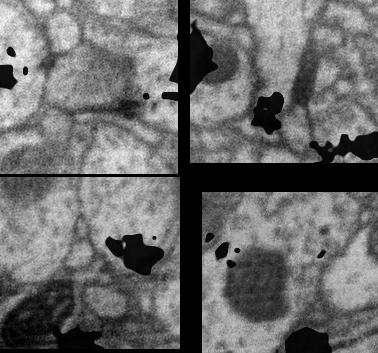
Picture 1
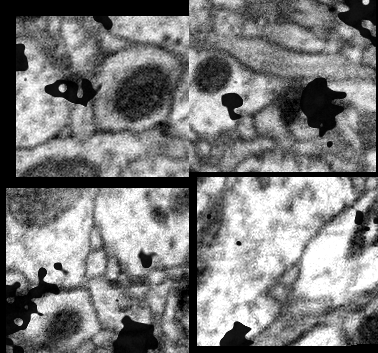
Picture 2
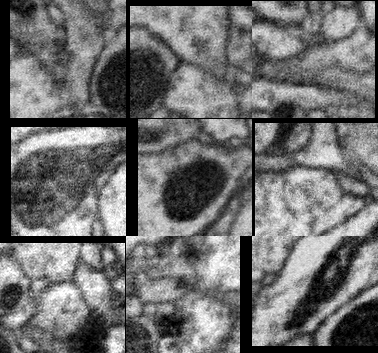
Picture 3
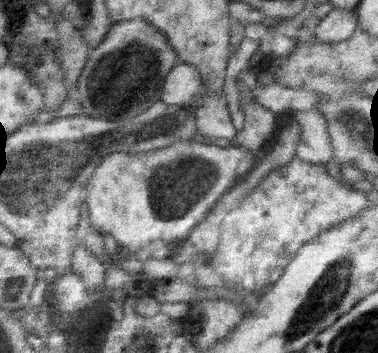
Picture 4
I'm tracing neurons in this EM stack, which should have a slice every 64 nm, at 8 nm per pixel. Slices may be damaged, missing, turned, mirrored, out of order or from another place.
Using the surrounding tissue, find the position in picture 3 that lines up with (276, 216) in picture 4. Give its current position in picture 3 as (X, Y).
(279, 221)

